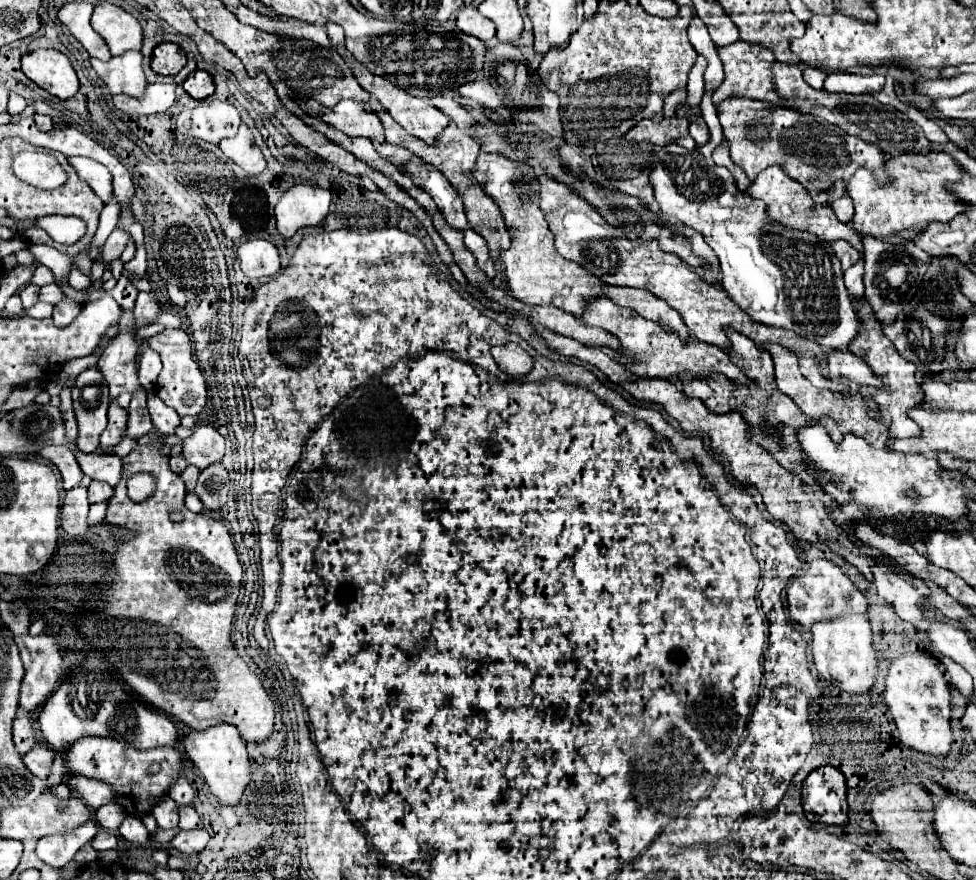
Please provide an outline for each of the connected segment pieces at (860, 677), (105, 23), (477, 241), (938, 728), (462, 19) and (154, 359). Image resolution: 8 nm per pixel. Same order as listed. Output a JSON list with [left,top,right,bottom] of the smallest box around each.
[[810,614,876,694],[92,4,142,56],[464,230,494,278],[884,652,952,756],[456,6,496,40],[138,346,162,388]]

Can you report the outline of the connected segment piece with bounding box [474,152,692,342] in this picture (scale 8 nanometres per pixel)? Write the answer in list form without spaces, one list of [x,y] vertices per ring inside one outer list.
[[[480,152],[474,178],[488,190],[488,196],[500,206],[506,228],[510,232],[512,246],[502,254],[502,262],[506,266],[506,278],[514,298],[530,306],[556,306],[564,312],[574,314],[576,318],[582,318],[588,302],[596,298],[610,298],[614,304],[628,306],[646,320],[658,322],[662,330],[674,330],[684,342],[692,340],[692,334],[688,326],[682,322],[682,316],[654,294],[638,288],[606,286],[600,278],[594,278],[594,274],[590,274],[586,268],[562,258],[556,252],[554,236],[544,218],[546,214],[542,214],[542,208],[538,206],[538,176],[532,166],[524,162],[514,162],[502,154]]]

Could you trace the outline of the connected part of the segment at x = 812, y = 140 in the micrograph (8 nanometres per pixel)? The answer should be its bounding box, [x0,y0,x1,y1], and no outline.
[716,96,888,204]

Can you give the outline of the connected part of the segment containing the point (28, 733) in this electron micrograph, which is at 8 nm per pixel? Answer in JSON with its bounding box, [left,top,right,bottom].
[12,714,34,756]

